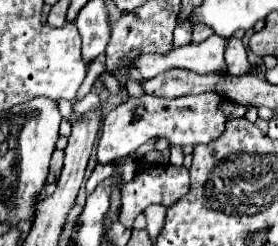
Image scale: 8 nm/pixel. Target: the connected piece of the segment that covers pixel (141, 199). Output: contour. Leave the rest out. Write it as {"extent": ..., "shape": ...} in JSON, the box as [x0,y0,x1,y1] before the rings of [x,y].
{"extent":[119,164,189,228],"shape":[[[153,164],[143,168],[133,176],[131,182],[123,184],[123,206],[121,206],[121,216],[119,222],[125,228],[133,226],[133,220],[137,214],[141,214],[147,206],[151,204],[163,204],[171,206],[179,198],[183,198],[189,190],[189,170],[185,166],[173,166],[173,164]]]}

